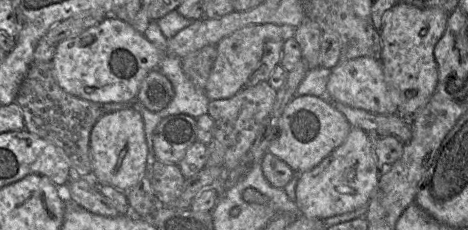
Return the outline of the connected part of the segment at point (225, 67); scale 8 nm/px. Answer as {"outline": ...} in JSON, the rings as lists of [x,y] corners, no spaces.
{"outline":[[[256,24],[245,26],[223,38],[217,45],[216,60],[211,69],[204,92],[210,101],[229,99],[239,93],[256,71],[268,41],[293,38],[296,27],[290,25]]]}

